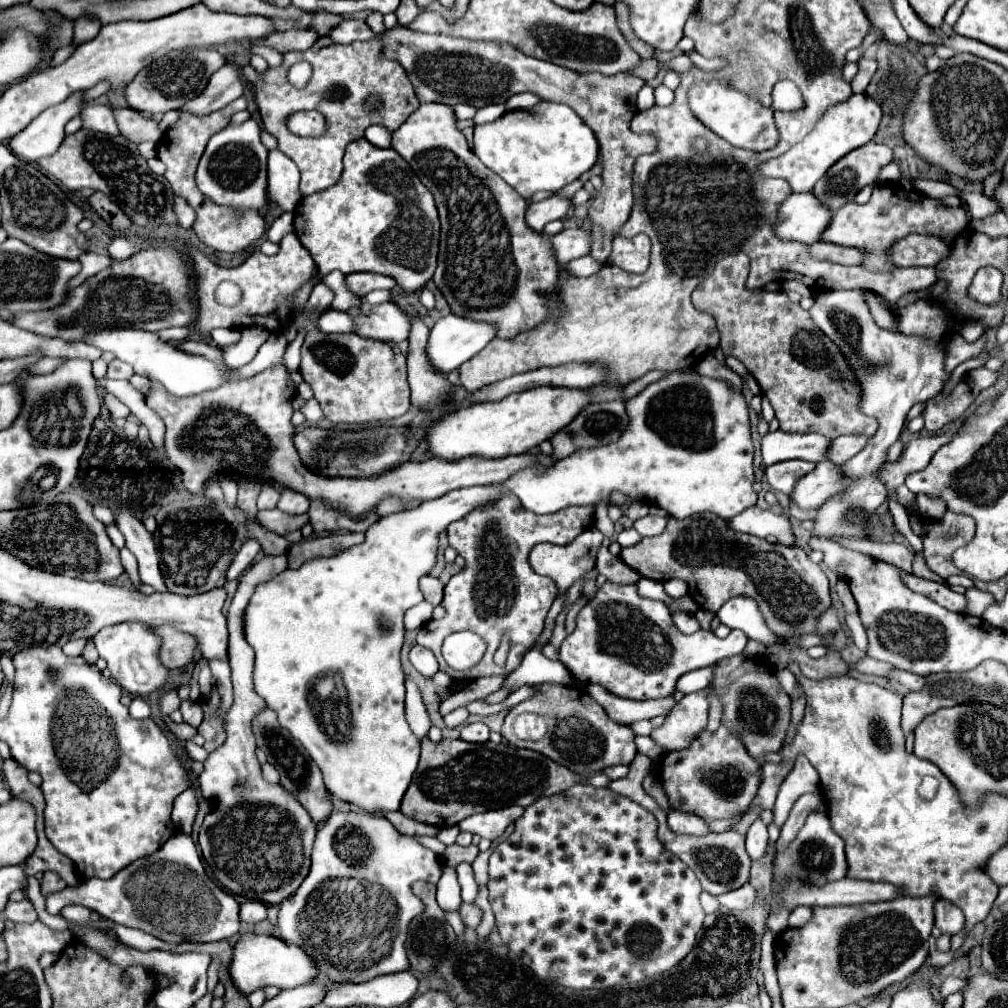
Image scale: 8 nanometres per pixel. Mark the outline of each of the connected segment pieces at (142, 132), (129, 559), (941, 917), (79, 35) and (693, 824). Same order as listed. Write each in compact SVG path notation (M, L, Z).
M110 106L110 110L114 112L116 124L120 128L120 132L130 138L132 142L146 142L146 140L158 140L160 138L160 130L158 124L154 124L148 118L142 118L140 112L124 106Z
M122 548L120 550L120 558L122 558L122 564L124 564L124 570L126 570L126 574L130 576L130 580L136 584L136 586L140 586L140 578L138 578L138 568L136 568L136 558L130 554L130 550L128 548Z
M936 900L934 906L934 926L946 934L958 934L964 928L964 914L952 902Z
M80 16L74 20L74 38L72 38L72 44L78 46L86 40L92 40L98 30L102 28L102 24L98 22L98 18L92 18L92 16Z
M680 810L668 812L668 826L672 832L688 836L706 836L710 832L710 828L706 826L706 822L702 822L702 818L694 814L684 814Z

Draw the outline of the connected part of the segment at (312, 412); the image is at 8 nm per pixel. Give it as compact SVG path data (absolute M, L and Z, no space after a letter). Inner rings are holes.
M312 398L312 400L308 400L306 404L304 404L304 408L302 408L302 414L306 416L306 420L308 422L318 422L318 420L322 420L324 416L322 416L322 410L320 410L320 406L318 406L318 402Z

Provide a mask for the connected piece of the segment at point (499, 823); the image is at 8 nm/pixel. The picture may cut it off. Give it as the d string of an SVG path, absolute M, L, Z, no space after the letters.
M506 806L506 808L488 810L488 812L482 812L482 814L474 814L470 818L464 818L464 822L460 822L458 828L464 830L464 832L478 834L480 838L496 840L522 814L524 814L524 808L522 806Z

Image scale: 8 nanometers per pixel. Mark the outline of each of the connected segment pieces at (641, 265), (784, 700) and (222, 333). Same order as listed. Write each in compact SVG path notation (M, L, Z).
M636 234L634 238L614 238L608 262L634 274L646 272L650 262L650 238L646 234Z
M732 656L718 662L710 688L716 690L724 706L722 724L734 728L734 732L740 734L752 758L760 760L762 756L782 748L786 728L790 724L790 698L780 688L774 672L760 668L746 656Z
M214 330L210 338L222 348L222 346L226 346L226 344L238 342L238 334L240 334L240 330Z

